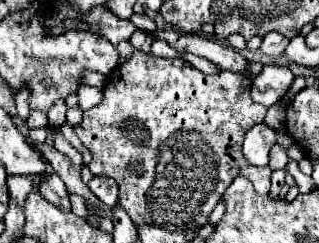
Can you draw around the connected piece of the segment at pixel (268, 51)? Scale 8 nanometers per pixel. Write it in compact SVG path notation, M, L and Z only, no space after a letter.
M268 32L264 36L264 42L262 42L260 50L266 56L280 56L288 44L290 44L290 38L280 36L280 32Z

